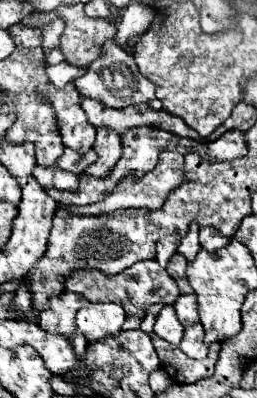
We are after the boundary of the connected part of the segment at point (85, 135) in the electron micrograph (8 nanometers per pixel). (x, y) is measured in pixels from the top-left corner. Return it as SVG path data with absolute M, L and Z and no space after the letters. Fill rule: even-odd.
M69 82L63 90L57 90L53 86L41 86L41 92L47 94L47 98L55 108L57 126L59 126L63 144L77 152L85 152L93 148L97 130L87 122L87 116L83 114L75 84Z

